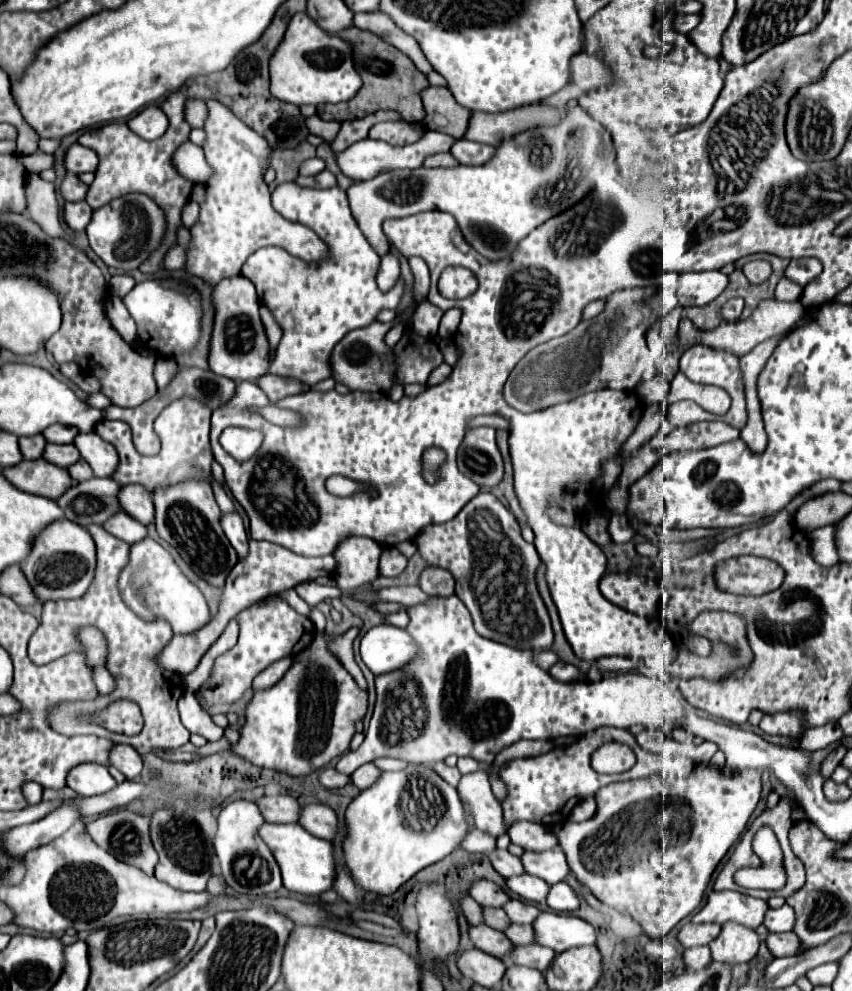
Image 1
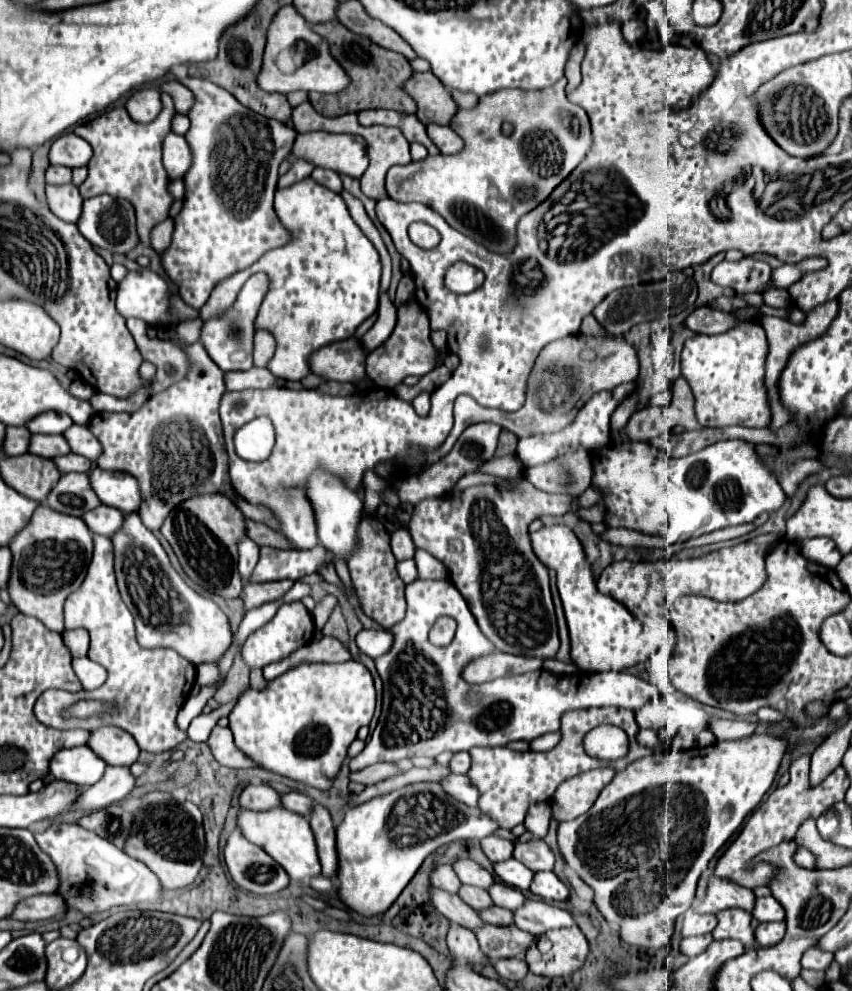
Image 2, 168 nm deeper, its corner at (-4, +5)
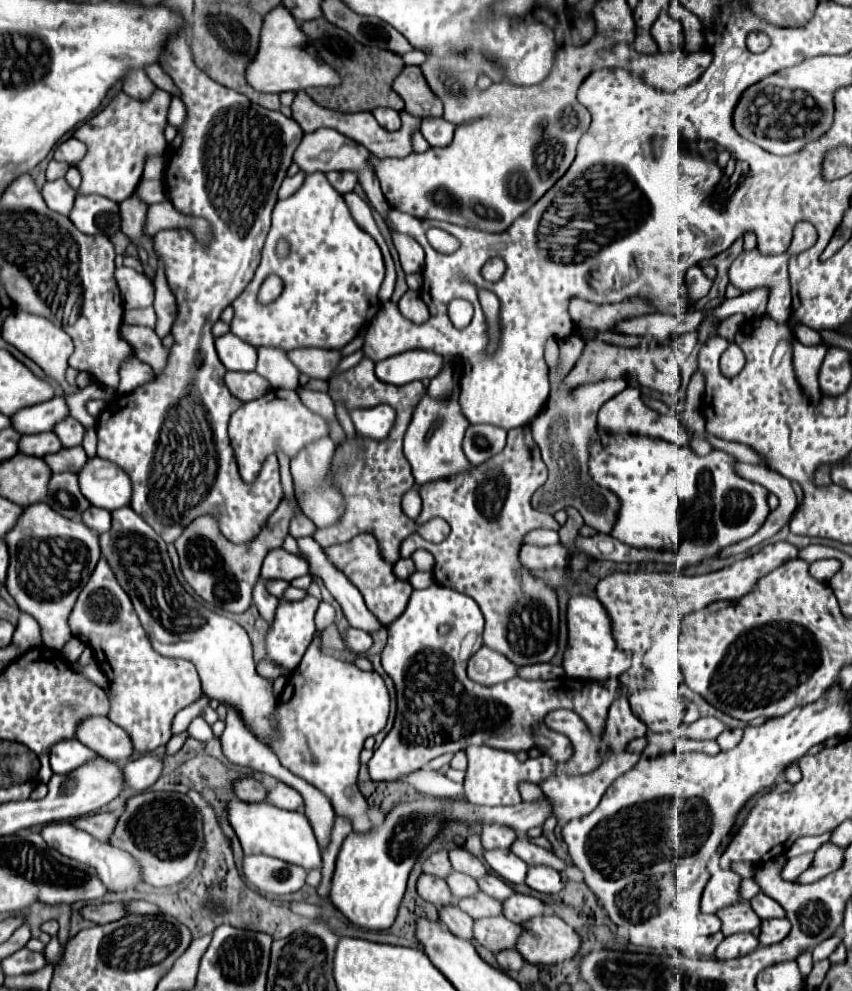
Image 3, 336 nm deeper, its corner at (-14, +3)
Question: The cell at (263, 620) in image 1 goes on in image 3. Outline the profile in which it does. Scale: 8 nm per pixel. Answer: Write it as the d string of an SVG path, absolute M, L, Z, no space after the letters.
M305 595L301 601L295 601L295 603L289 603L289 601L279 603L275 621L271 623L271 631L267 635L267 659L287 667L289 671L293 671L299 665L303 653L313 641L313 633L315 633L313 617L317 613L317 607L319 607L319 599L311 595Z

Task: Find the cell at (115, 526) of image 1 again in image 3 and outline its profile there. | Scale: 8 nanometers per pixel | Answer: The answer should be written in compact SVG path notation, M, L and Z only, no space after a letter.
M89 507L87 513L83 513L83 523L97 531L97 533L103 533L105 529L111 527L111 513L107 509L99 509L99 507Z

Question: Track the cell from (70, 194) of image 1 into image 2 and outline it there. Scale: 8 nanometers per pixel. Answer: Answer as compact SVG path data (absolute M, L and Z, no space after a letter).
M51 165L47 169L47 183L49 185L65 185L65 183L73 183L73 171L69 167L55 167Z

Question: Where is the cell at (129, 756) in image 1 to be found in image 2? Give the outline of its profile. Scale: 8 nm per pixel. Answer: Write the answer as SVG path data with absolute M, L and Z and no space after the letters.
M101 727L101 731L93 731L93 739L89 739L89 747L105 759L107 765L129 767L139 759L139 747L135 739L117 727Z

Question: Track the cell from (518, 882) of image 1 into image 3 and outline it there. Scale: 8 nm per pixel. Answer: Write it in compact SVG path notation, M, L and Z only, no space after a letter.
M483 849L485 863L505 881L509 883L523 883L527 875L527 863L515 857L509 849Z

